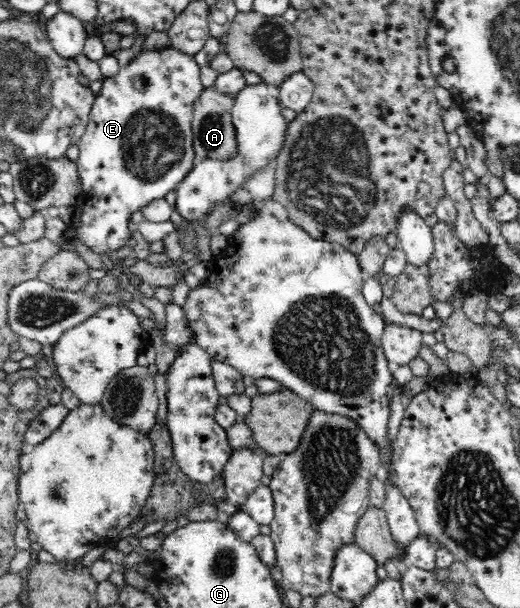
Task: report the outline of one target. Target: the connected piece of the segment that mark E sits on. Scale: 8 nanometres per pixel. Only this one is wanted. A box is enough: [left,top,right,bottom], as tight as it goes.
[66,46,205,254]

